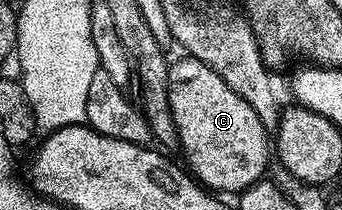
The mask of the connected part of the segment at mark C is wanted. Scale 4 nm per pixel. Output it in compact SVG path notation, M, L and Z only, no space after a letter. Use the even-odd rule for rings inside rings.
M175 59L168 74L168 106L172 106L172 118L182 139L181 151L186 152L185 163L207 189L218 194L243 192L263 179L271 167L271 133L260 122L260 114L216 70L199 60L185 59Z

